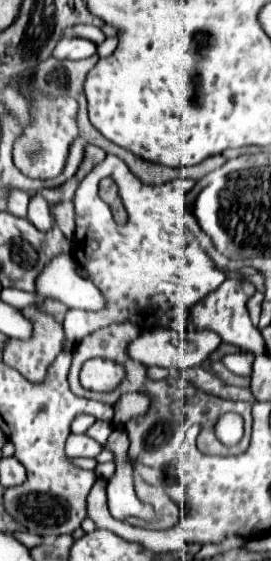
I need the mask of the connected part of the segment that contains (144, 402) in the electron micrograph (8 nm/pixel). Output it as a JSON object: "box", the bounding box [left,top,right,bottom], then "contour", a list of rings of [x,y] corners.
{"box":[115,393,150,425],"contour":[[[127,393],[119,399],[119,405],[115,405],[115,425],[121,425],[129,421],[131,417],[143,415],[150,405],[150,399],[144,393]]]}

